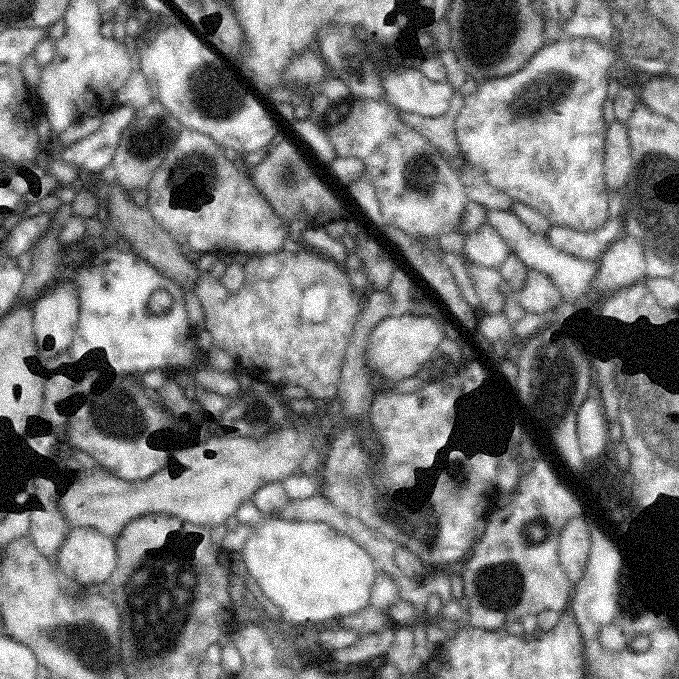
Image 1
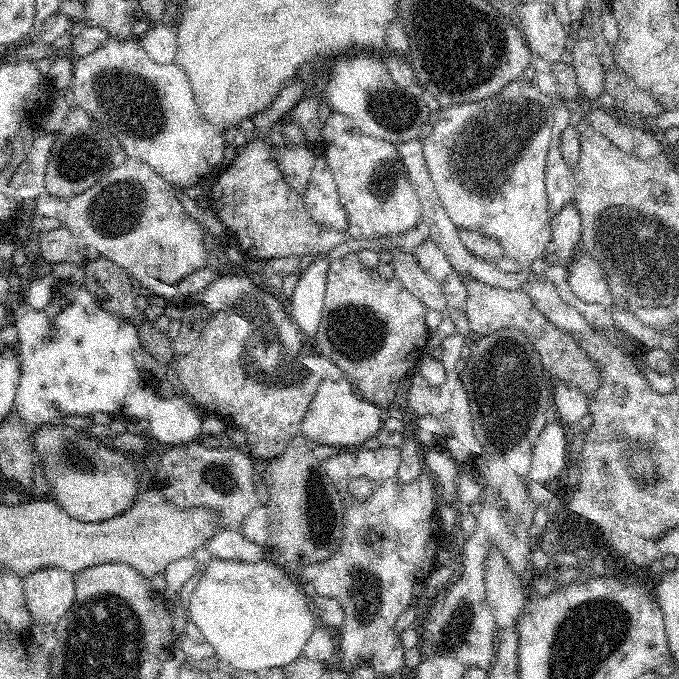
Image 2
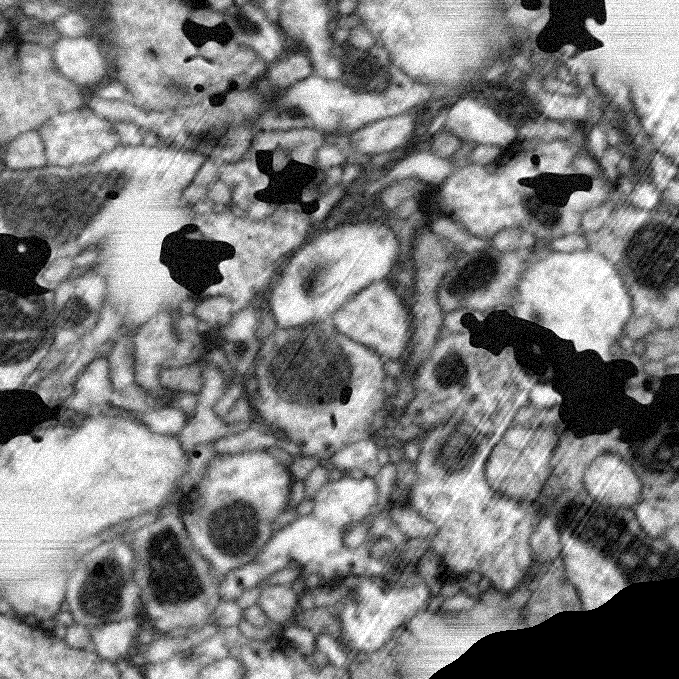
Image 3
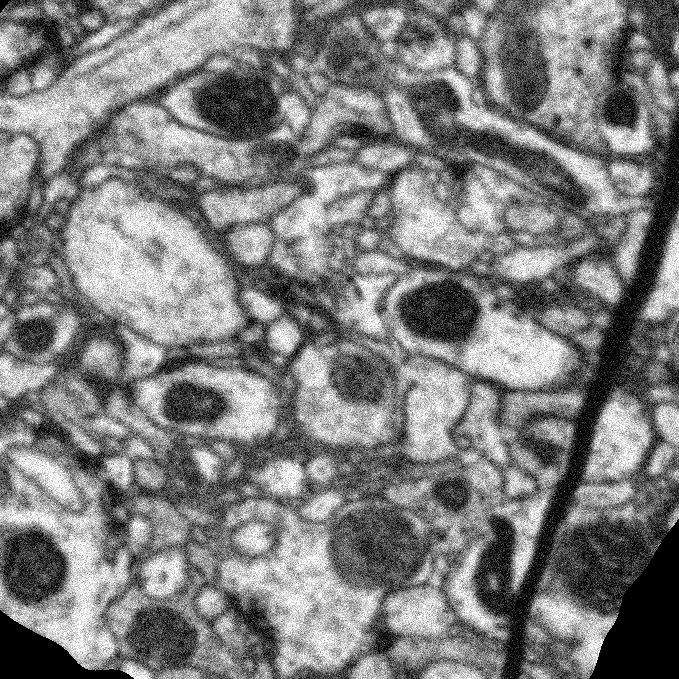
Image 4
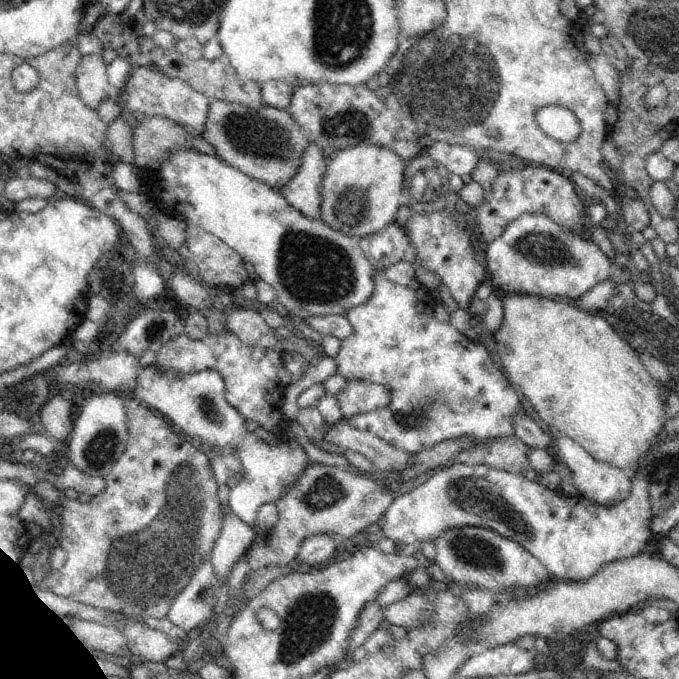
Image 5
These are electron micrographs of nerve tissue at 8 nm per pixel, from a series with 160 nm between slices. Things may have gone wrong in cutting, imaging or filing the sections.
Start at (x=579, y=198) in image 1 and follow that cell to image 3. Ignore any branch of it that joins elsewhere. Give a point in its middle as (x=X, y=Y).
(x=46, y=214)

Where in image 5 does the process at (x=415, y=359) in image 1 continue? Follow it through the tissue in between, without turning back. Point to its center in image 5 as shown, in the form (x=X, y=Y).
(x=361, y=187)

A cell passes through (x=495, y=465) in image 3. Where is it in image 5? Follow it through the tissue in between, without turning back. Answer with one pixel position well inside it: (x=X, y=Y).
(x=417, y=11)

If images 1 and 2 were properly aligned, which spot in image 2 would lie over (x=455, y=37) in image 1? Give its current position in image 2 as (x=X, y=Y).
(x=424, y=62)

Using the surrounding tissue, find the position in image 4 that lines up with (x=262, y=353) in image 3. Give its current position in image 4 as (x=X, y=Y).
(x=349, y=332)

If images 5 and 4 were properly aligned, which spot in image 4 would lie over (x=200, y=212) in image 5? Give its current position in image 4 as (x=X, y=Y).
(x=586, y=348)

